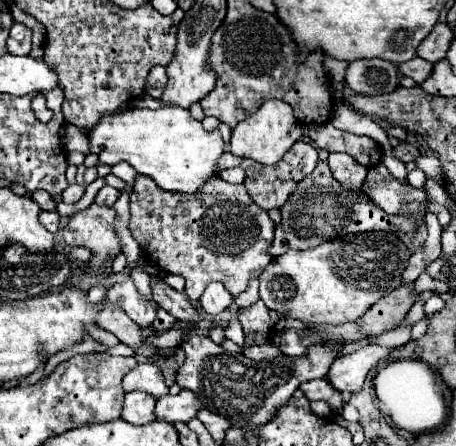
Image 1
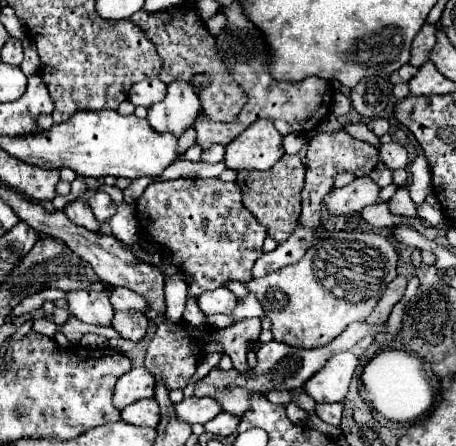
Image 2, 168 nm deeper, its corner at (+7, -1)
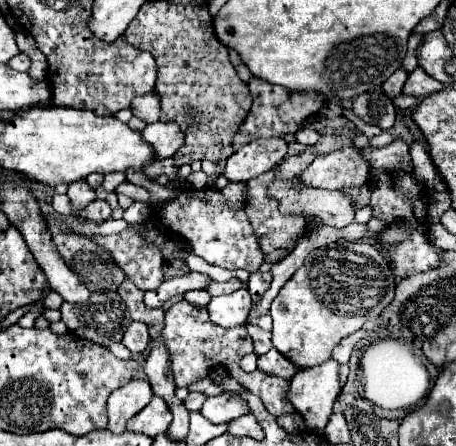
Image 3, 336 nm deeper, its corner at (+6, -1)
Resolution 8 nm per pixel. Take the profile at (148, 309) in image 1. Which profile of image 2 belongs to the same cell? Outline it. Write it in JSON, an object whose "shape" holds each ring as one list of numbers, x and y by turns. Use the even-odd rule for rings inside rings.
{"shape":[[115,311,113,317,113,329,129,341,141,341,147,333,149,319,143,313,137,311]]}

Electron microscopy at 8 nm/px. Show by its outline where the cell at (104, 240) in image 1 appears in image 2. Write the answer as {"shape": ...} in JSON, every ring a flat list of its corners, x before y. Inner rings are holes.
{"shape":[[83,199,67,201,67,205,65,205,63,211,65,211,65,215,67,215,73,223,77,223,77,225,89,229,89,231,99,231,99,223,97,223,95,215,91,213,91,207,87,205,87,201,83,201]]}

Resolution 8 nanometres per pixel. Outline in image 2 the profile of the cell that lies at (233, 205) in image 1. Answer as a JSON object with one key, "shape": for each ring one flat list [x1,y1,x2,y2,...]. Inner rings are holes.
{"shape":[[173,179,157,181,145,189,137,201,137,217,141,231,151,233,151,239,171,251,173,263,193,277,189,283,189,295,199,297,203,291,217,289,231,279,249,281,253,263,263,255,261,247,267,237,265,229,253,219,253,215,241,203,241,191,237,183,223,183,219,179]]}

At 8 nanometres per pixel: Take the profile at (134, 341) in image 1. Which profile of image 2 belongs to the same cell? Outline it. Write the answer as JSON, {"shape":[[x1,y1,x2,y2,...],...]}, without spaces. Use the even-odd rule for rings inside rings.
{"shape":[[67,291,65,297,69,311,81,319,83,323,91,325,111,325,113,319,113,305,109,303,107,293,97,293,97,291]]}

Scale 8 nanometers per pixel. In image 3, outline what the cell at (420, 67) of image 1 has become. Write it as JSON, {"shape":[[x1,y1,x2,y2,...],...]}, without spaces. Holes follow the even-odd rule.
{"shape":[[398,69,398,71,394,71,394,73,382,83,382,91,384,91,388,97,396,97,396,95,402,93,402,87,404,87,406,79,408,79,408,73,406,73,404,69]]}

